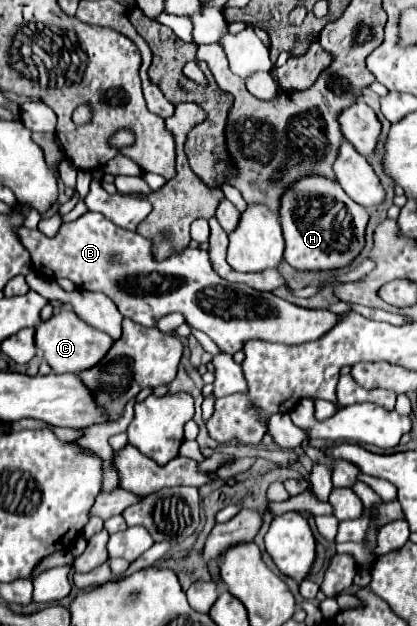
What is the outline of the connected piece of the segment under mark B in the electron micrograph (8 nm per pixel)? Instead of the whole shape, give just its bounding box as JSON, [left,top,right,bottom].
[17,212,339,354]

